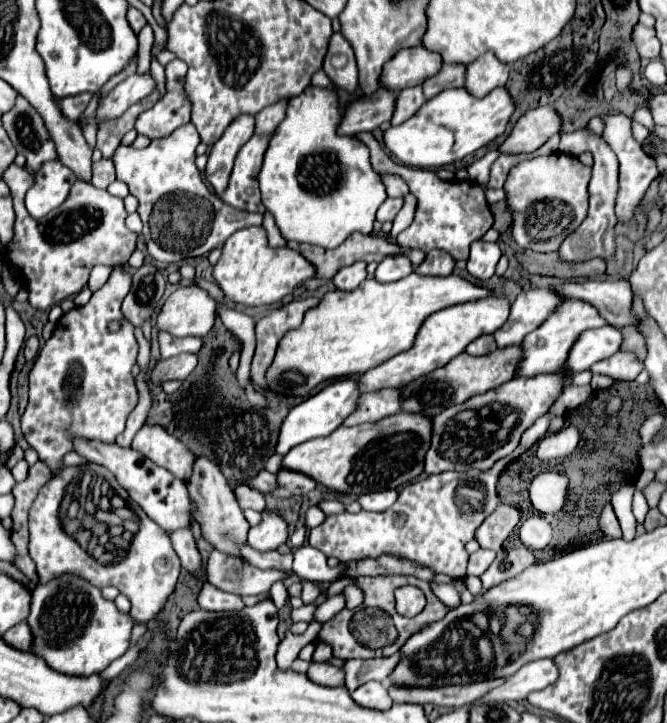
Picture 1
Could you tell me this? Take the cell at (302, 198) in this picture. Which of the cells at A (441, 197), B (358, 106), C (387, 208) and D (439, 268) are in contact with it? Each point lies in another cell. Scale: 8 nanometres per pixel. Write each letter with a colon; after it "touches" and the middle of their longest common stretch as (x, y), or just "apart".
A: touches (368, 154)
B: touches (339, 126)
C: touches (378, 207)
D: apart

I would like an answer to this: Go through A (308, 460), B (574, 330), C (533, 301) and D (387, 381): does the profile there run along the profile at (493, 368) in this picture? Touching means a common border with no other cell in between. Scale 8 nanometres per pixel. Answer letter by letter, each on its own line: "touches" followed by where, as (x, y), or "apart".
A: touches (418, 412)
B: touches (522, 359)
C: touches (508, 345)
D: touches (434, 369)

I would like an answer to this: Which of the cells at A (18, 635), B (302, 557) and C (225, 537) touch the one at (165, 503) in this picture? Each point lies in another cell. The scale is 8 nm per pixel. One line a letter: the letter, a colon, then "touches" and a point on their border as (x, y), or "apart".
A: apart
B: apart
C: touches (187, 491)

